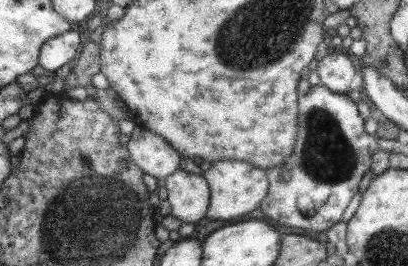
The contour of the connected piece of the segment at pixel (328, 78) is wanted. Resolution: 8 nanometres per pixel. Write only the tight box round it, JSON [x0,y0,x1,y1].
[315,49,354,94]

